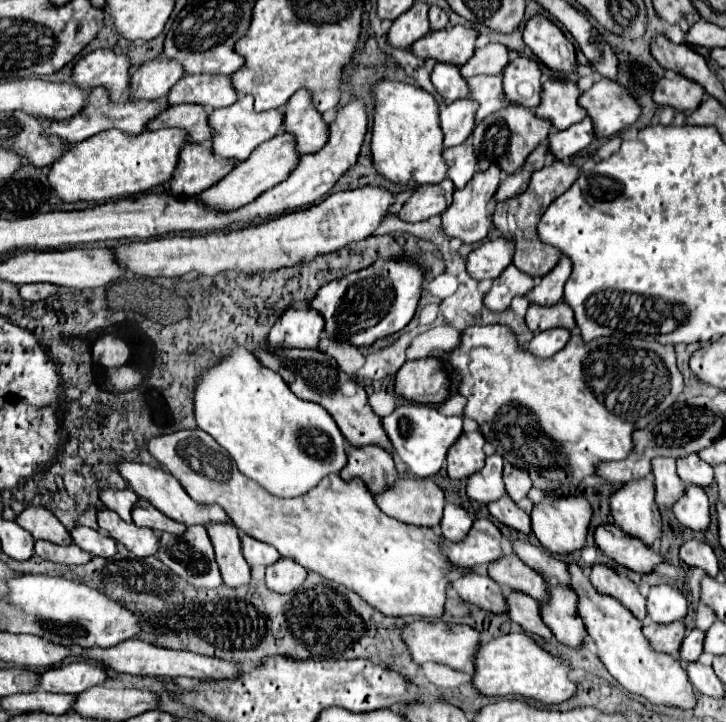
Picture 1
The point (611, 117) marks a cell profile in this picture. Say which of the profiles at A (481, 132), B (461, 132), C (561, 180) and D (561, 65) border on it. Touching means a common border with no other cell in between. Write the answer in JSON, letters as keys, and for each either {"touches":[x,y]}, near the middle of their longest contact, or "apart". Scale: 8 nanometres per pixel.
{"A":"apart","B":"apart","C":"apart","D":"apart"}

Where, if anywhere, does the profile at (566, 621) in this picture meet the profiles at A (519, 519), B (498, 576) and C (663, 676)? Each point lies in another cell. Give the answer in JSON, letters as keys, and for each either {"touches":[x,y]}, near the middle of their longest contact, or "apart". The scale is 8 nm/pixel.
{"A":"apart","B":{"touches":[550,596]},"C":{"touches":[579,612]}}

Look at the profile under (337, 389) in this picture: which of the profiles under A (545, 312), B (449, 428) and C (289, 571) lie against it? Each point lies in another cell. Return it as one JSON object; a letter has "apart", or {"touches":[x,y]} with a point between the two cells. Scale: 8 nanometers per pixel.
{"A":"apart","B":{"touches":[387,434]},"C":"apart"}

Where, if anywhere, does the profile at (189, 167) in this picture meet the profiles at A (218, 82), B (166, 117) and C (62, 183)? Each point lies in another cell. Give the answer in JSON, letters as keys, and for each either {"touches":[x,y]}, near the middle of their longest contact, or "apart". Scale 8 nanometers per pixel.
{"A":"apart","B":{"touches":[196,143]},"C":{"touches":[177,162]}}

